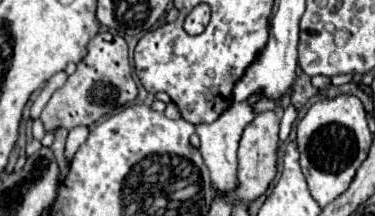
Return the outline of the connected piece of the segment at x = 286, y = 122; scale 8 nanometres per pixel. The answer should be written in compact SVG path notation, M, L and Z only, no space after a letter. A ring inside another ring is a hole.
M291 104L291 106L285 108L285 112L283 112L283 116L281 116L281 130L279 130L279 138L281 138L281 142L289 136L295 118L297 118L297 108Z

